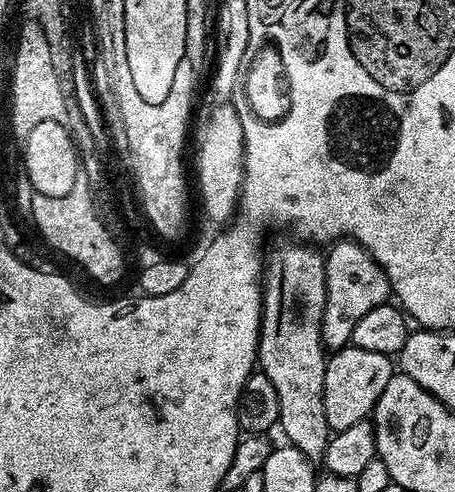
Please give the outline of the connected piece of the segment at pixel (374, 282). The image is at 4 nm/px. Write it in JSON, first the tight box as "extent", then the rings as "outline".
{"extent":[321,240,392,350],"outline":[[[356,240],[334,241],[326,249],[323,265],[325,266],[325,290],[327,293],[325,294],[325,314],[321,318],[321,338],[324,349],[338,350],[350,345],[353,329],[356,328],[357,321],[364,314],[369,314],[369,310],[373,310],[373,306],[388,303],[389,297],[392,295],[391,283],[385,270],[381,270],[378,262]]]}

